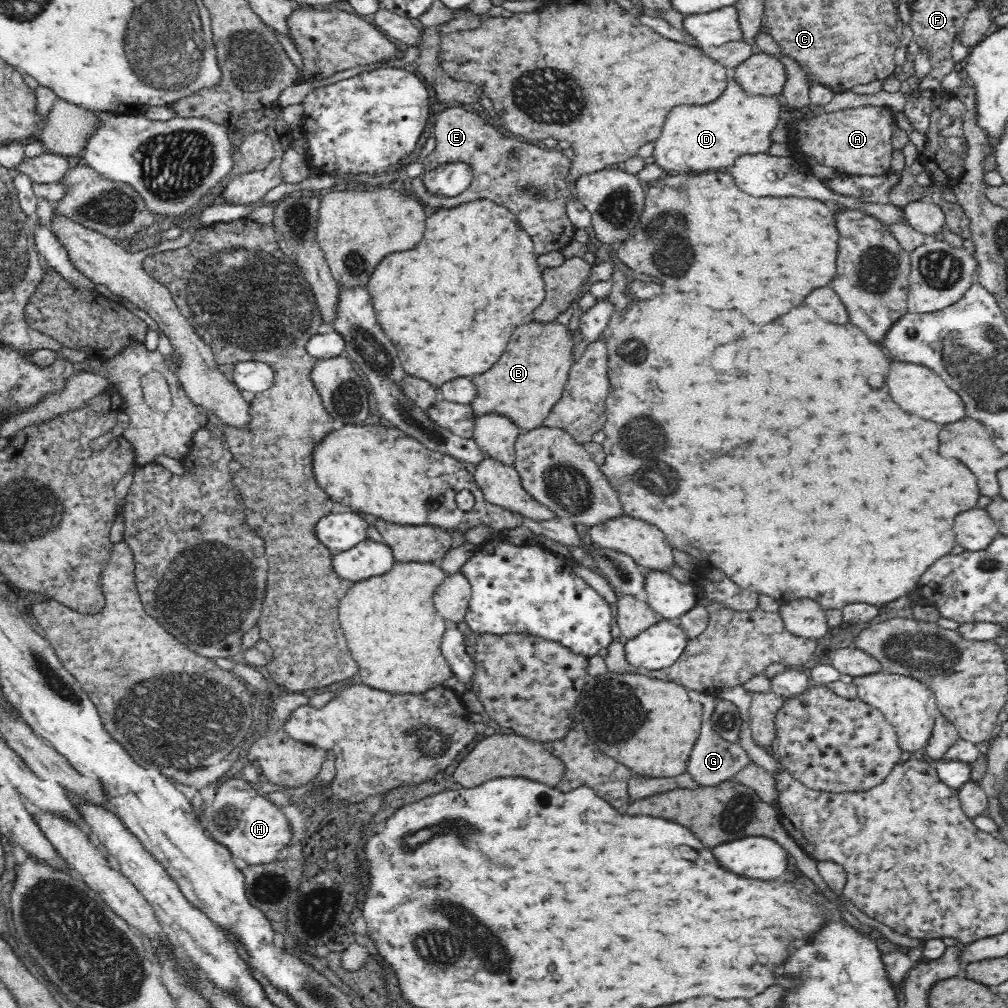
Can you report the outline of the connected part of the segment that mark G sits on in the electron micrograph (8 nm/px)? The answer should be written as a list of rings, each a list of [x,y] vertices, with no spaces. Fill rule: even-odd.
[[[710,694],[702,696],[704,698],[704,720],[702,720],[702,734],[690,754],[690,760],[688,760],[688,774],[694,779],[696,784],[705,786],[716,786],[725,780],[732,779],[732,777],[742,770],[748,763],[752,763],[752,760],[748,758],[746,752],[740,747],[738,743],[731,743],[716,733],[713,728],[711,716],[716,702],[710,698]]]

